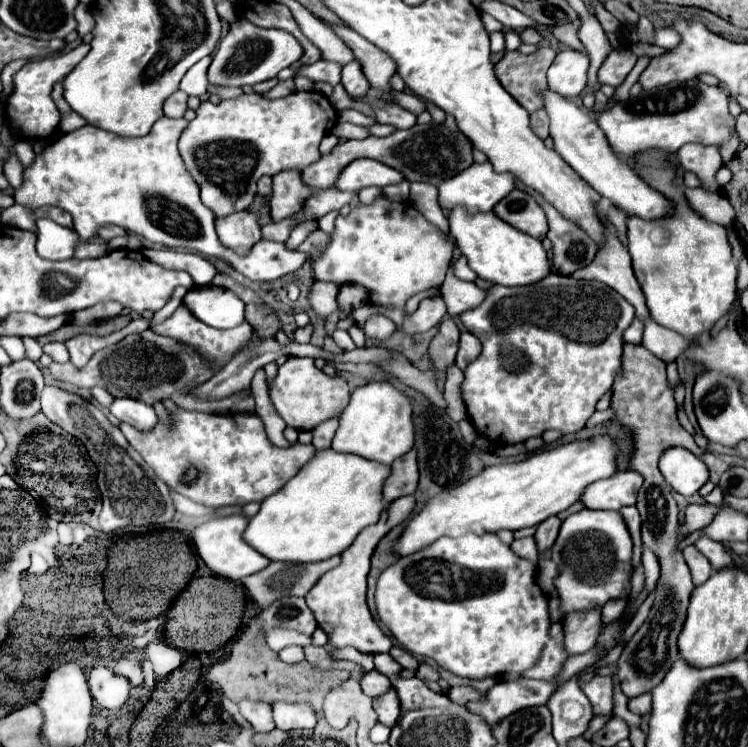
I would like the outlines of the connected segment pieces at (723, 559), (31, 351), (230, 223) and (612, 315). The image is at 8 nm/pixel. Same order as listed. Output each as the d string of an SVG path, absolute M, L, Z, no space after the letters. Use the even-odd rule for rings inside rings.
M702 536L702 538L696 540L694 546L710 560L710 564L712 564L714 570L720 570L720 568L732 564L732 558L730 558L730 554L726 552L726 548L724 548L722 542L716 542L716 540L708 538L708 536Z
M24 338L24 346L26 346L26 356L30 360L38 362L40 356L42 356L42 346L38 344L38 340L36 338Z
M248 210L234 212L226 218L216 218L216 232L224 246L240 254L244 254L248 248L252 248L252 244L256 244L262 238L258 214Z
M548 274L530 286L490 288L484 304L472 312L464 312L460 320L482 342L482 354L476 362L468 364L462 382L470 420L478 428L478 434L488 436L494 444L516 444L546 430L572 434L584 428L596 410L596 402L612 388L614 376L620 372L622 334L634 320L634 308L602 282Z

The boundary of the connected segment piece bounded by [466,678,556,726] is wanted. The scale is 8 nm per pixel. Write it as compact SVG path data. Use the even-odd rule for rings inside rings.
M518 678L508 682L498 682L494 688L488 690L488 694L478 702L468 702L468 710L484 716L490 726L494 726L498 720L514 714L516 710L530 708L530 706L542 706L548 702L556 688L544 680L532 680L532 678Z

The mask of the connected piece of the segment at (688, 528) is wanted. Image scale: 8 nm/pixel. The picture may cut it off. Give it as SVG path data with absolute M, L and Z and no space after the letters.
M692 504L692 506L688 506L688 510L686 510L686 524L682 526L682 534L692 534L692 532L708 526L718 510L720 508L712 506L712 504L704 504L704 506Z

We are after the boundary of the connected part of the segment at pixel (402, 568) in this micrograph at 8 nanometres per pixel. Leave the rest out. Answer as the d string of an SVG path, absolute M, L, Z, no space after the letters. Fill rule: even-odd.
M468 532L460 538L438 538L428 548L400 556L376 582L376 610L398 644L412 656L432 658L462 678L518 674L534 668L550 638L548 596L536 584L536 564L512 552L492 532Z

